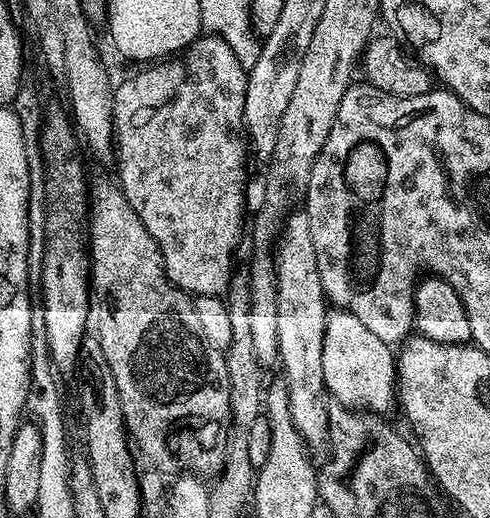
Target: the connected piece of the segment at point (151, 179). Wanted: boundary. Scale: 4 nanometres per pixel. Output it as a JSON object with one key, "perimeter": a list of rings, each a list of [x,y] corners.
{"perimeter":[[[213,34],[199,35],[185,50],[173,58],[151,63],[143,72],[135,74],[131,80],[120,83],[114,89],[114,139],[116,141],[116,165],[118,164],[117,183],[125,194],[132,209],[139,215],[140,221],[148,230],[148,234],[159,247],[166,267],[167,277],[175,287],[191,297],[222,296],[230,286],[230,277],[235,271],[234,251],[238,248],[238,239],[242,236],[242,215],[246,208],[242,203],[246,196],[242,193],[242,179],[245,178],[246,156],[248,160],[248,140],[244,135],[246,119],[244,118],[244,102],[246,101],[247,69],[232,54],[232,50],[219,36]]]}

